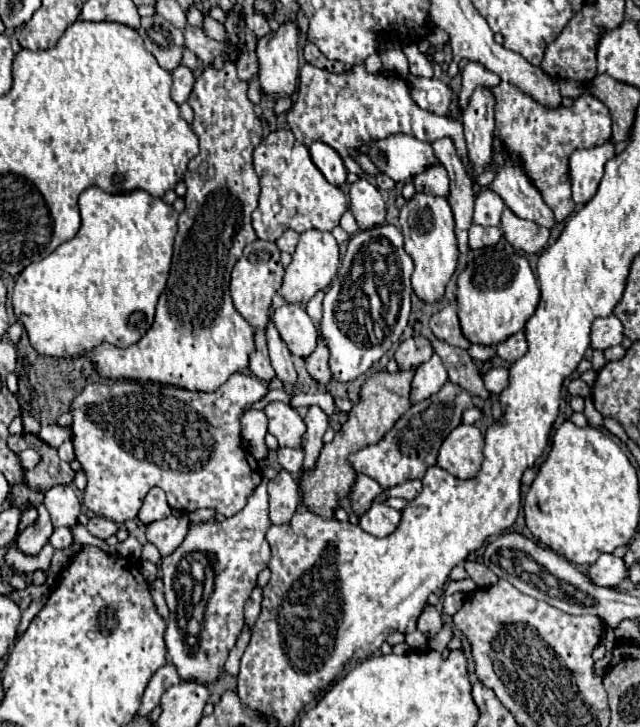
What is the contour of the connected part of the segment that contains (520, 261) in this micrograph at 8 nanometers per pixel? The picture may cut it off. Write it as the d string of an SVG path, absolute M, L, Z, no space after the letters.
M486 249L482 255L472 259L468 267L458 275L458 319L464 337L470 343L496 347L510 335L524 329L540 301L540 289L530 263L516 253L502 249Z

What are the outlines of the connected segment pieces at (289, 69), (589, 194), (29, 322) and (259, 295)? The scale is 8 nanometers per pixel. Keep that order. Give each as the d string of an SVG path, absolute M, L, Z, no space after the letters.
M294 21L282 23L276 31L270 31L268 35L258 39L256 47L256 57L258 57L258 77L262 91L272 97L272 101L278 101L284 95L292 95L296 89L298 81L298 27Z
M610 141L602 147L580 149L570 155L570 181L574 203L584 205L596 195L596 189L604 175L604 163L612 157L614 145Z
M98 187L86 189L78 197L82 225L74 239L62 243L54 253L38 263L30 263L18 277L12 293L14 313L24 325L30 345L52 357L78 357L108 341L116 347L136 343L152 325L156 301L166 287L176 237L178 213L150 193L136 189L112 195Z
M256 239L254 243L246 245L242 251L242 257L236 261L232 269L232 281L230 281L230 291L232 291L232 301L234 307L240 311L240 315L252 325L252 327L266 327L270 321L270 307L276 297L276 291L282 285L284 277L284 267L280 263L280 251L276 243Z

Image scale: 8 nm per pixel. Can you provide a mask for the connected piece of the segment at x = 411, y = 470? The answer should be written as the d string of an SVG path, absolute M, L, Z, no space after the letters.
M446 381L444 387L436 395L412 405L406 411L406 415L402 415L396 421L396 425L384 435L384 439L380 443L364 447L356 455L352 455L350 463L354 465L354 469L358 473L370 475L384 489L402 485L410 479L422 479L426 469L430 465L436 465L436 455L438 455L440 443L446 439L446 435L450 435L450 431L454 427L458 427L462 423L462 413L470 407L474 407L472 393L468 393L466 389L462 389L460 385L456 385L452 381Z

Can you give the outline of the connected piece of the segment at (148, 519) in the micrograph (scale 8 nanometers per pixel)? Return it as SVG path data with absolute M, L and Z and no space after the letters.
M152 487L144 501L142 501L142 507L138 511L138 519L144 523L144 525L150 525L152 521L158 521L158 519L166 519L168 515L172 513L170 505L166 503L166 495L160 487Z

